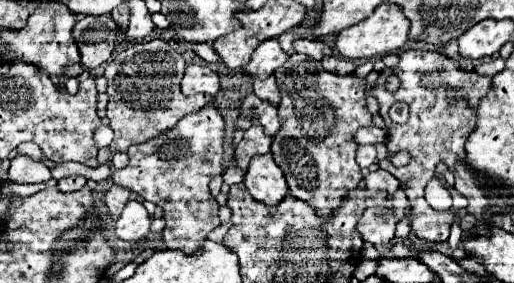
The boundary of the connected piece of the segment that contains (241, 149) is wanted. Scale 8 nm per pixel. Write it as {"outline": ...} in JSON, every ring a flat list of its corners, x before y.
{"outline":[[252,125,250,129,246,129,244,139,236,145,234,149,234,157,236,157,236,165,246,171,248,169,248,161,254,155,264,155,270,153,270,145,272,145,272,137,268,137,264,133,264,129,260,129,258,125]]}

